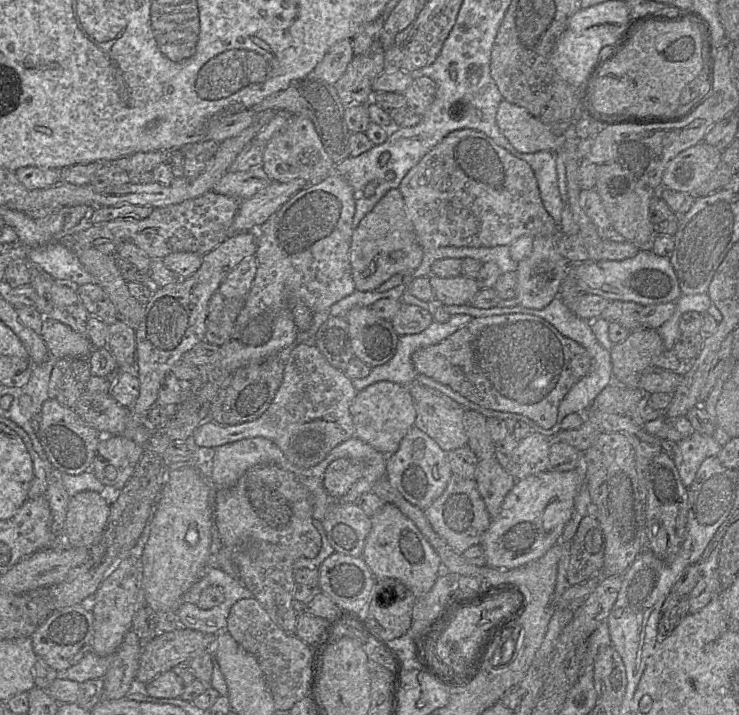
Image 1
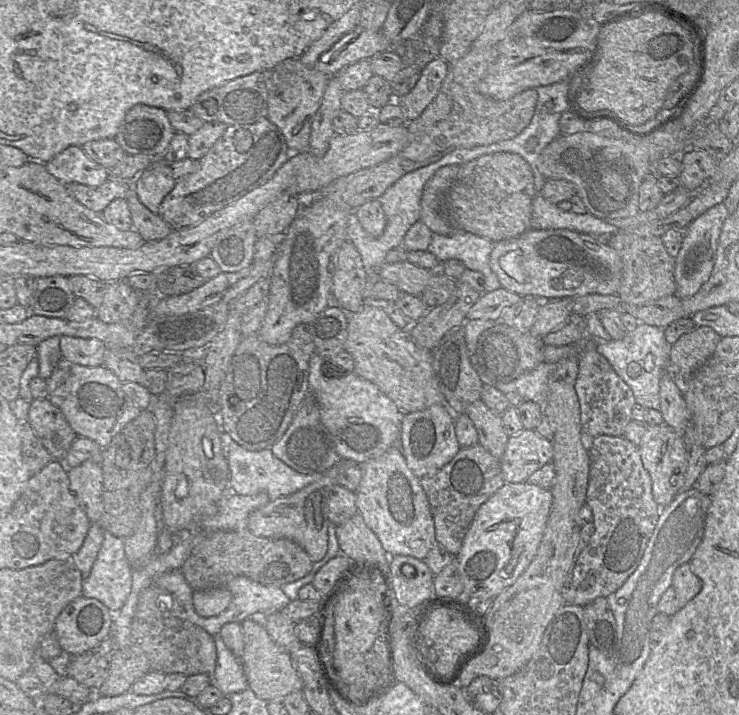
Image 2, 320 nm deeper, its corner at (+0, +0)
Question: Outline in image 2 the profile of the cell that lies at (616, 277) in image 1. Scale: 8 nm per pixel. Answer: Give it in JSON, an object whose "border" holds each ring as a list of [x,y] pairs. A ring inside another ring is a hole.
{"border":[[[568,229],[528,230],[525,233],[495,242],[490,266],[502,288],[522,297],[536,297],[542,302],[589,294],[617,294],[622,278],[622,261],[618,252],[591,235]]]}

